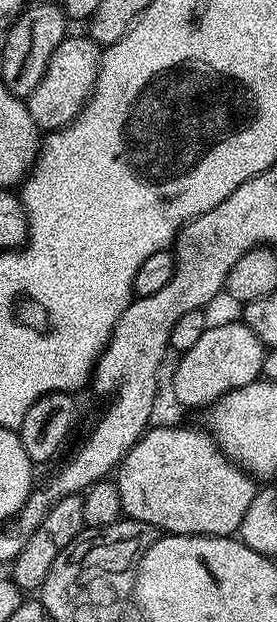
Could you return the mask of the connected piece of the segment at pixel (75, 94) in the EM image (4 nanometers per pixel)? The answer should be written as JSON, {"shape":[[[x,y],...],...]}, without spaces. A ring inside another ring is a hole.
{"shape":[[[66,36],[59,44],[59,48],[55,48],[55,52],[51,52],[47,72],[43,72],[43,80],[39,80],[35,92],[31,92],[31,96],[27,100],[31,120],[35,120],[38,131],[62,130],[75,121],[85,103],[88,102],[89,96],[93,92],[93,85],[97,82],[102,53],[102,47],[88,36],[82,36],[82,38]]]}

